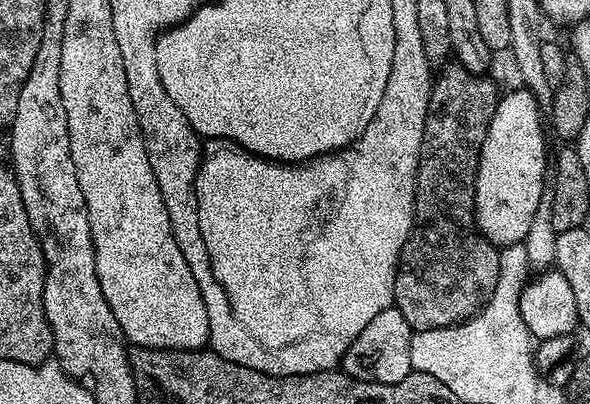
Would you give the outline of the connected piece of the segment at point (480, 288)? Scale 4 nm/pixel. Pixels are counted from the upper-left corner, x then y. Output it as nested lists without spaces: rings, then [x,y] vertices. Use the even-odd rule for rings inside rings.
[[[452,64],[440,76],[438,73],[434,77],[426,118],[428,145],[415,175],[415,226],[399,255],[393,286],[393,306],[401,310],[405,322],[409,322],[415,332],[463,323],[482,310],[493,294],[493,286],[497,286],[499,248],[482,236],[475,224],[475,179],[479,155],[501,95],[500,89],[495,89],[489,77],[487,74],[469,72],[458,64]]]

